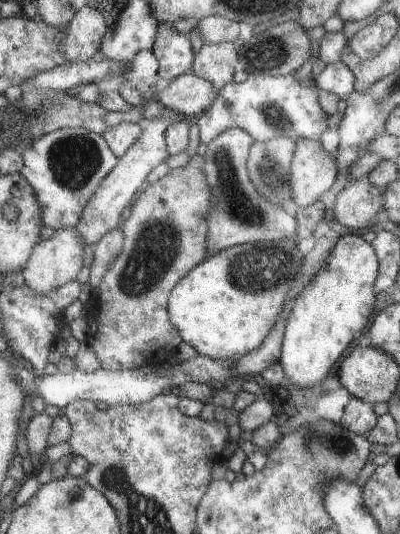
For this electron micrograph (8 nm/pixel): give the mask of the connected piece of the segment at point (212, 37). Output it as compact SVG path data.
M204 17L189 33L198 33L203 44L230 43L239 36L240 22L228 21L224 17Z

